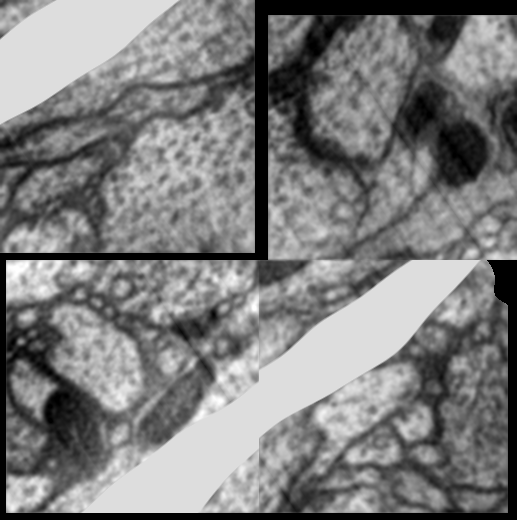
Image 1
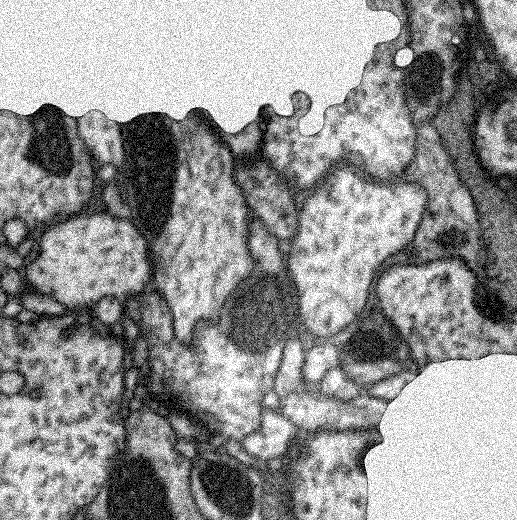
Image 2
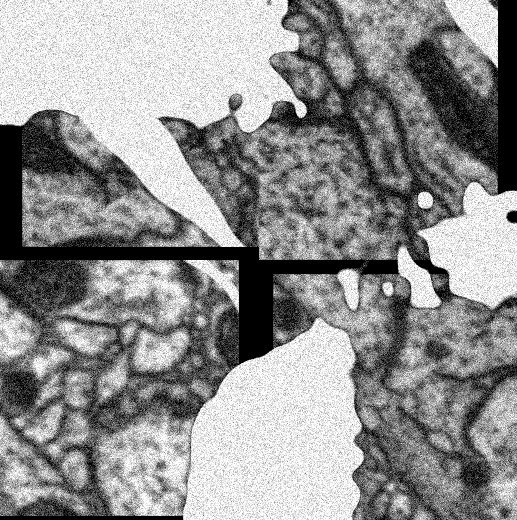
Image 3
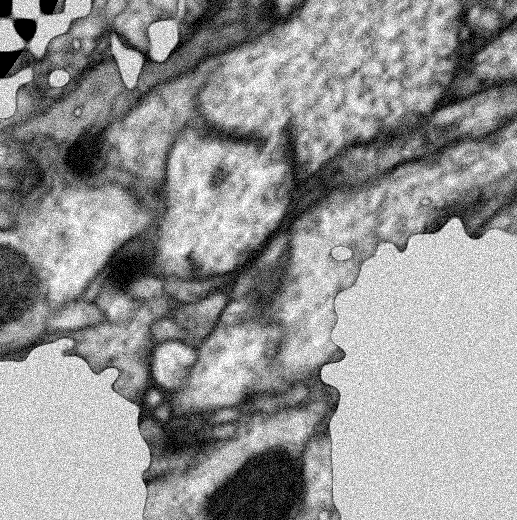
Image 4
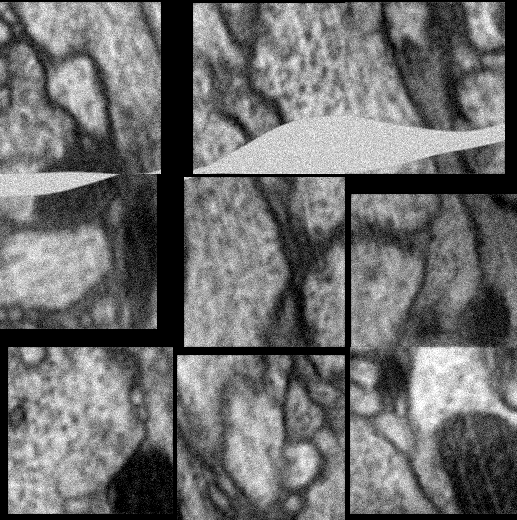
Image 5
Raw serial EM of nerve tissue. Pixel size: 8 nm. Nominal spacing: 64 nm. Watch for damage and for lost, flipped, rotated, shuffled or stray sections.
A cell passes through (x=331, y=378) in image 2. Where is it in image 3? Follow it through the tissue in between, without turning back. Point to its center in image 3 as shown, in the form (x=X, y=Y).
(x=79, y=383)

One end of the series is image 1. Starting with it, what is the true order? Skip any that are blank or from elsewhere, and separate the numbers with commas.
1, 5, 4, 3, 2

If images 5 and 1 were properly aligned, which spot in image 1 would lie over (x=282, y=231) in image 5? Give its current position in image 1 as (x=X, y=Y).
(x=249, y=64)

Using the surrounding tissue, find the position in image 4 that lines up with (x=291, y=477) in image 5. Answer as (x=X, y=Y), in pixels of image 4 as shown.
(x=168, y=376)

